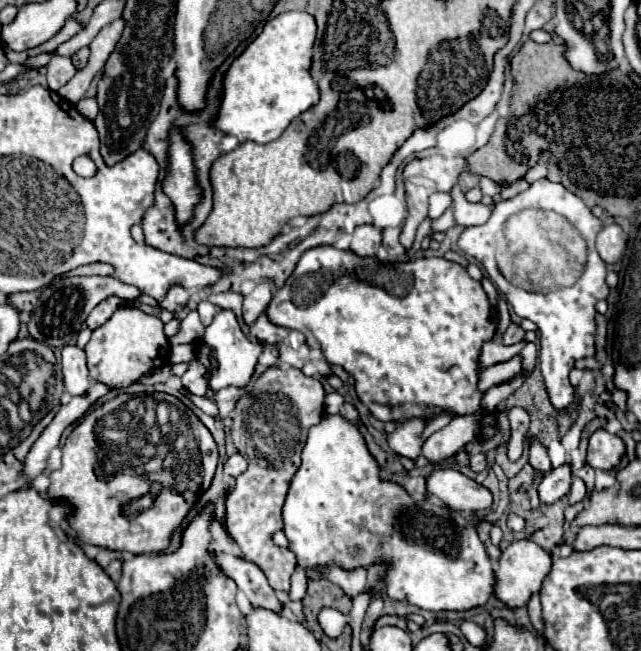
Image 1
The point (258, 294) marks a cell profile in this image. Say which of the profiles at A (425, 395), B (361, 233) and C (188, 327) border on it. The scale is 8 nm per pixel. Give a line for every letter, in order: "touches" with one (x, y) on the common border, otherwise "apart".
A: touches (270, 300)
B: apart
C: apart

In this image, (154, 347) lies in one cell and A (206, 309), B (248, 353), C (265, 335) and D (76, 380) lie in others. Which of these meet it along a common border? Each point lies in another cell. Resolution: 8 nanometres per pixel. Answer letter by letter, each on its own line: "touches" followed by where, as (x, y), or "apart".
A: apart
B: apart
C: apart
D: touches (86, 365)

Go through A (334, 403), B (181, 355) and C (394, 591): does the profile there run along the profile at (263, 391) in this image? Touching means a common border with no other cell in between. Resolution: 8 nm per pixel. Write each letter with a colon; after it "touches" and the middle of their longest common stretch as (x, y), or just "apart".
A: touches (323, 404)
B: apart
C: touches (296, 470)

